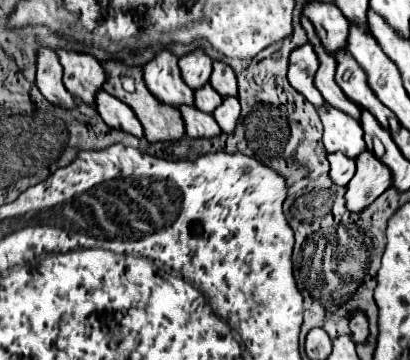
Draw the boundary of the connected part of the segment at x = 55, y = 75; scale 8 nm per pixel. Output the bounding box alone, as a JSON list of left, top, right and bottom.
[35,46,75,108]

